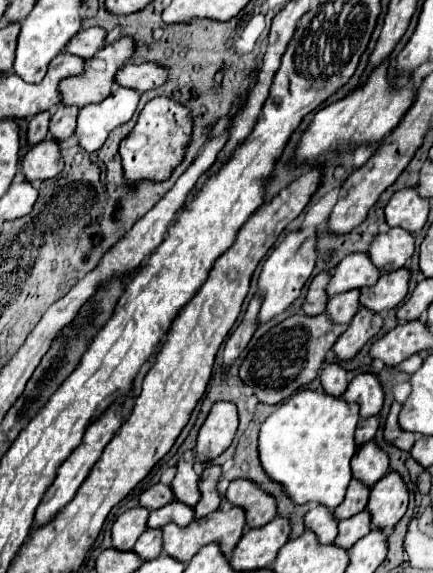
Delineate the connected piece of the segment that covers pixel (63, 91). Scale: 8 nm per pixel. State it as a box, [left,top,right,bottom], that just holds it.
[59,36,133,108]

